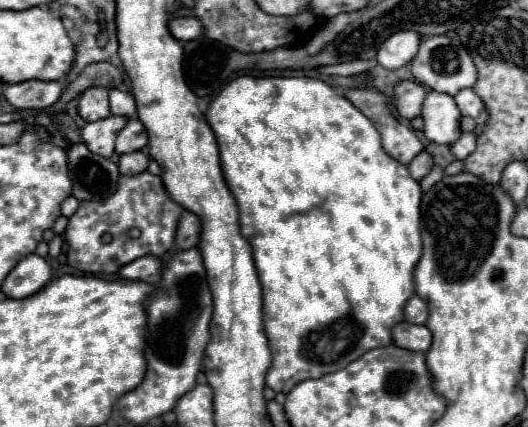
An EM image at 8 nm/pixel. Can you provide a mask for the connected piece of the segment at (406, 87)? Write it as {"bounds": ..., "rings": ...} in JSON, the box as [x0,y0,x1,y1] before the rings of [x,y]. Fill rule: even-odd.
{"bounds":[396,81,426,119],"rings":[[[400,81],[396,85],[396,109],[402,117],[414,119],[422,111],[422,103],[426,97],[426,87],[416,81]]]}

